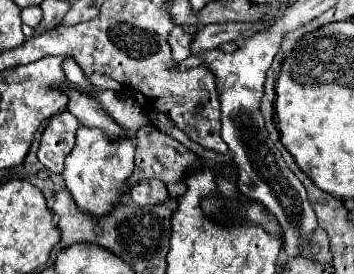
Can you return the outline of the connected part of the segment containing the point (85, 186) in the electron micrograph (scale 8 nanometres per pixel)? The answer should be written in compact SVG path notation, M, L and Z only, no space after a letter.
M80 126L76 132L76 144L66 158L62 178L80 206L80 210L102 216L118 204L118 196L124 192L124 182L134 170L134 130L124 130L124 134L114 140L102 130L92 130Z

